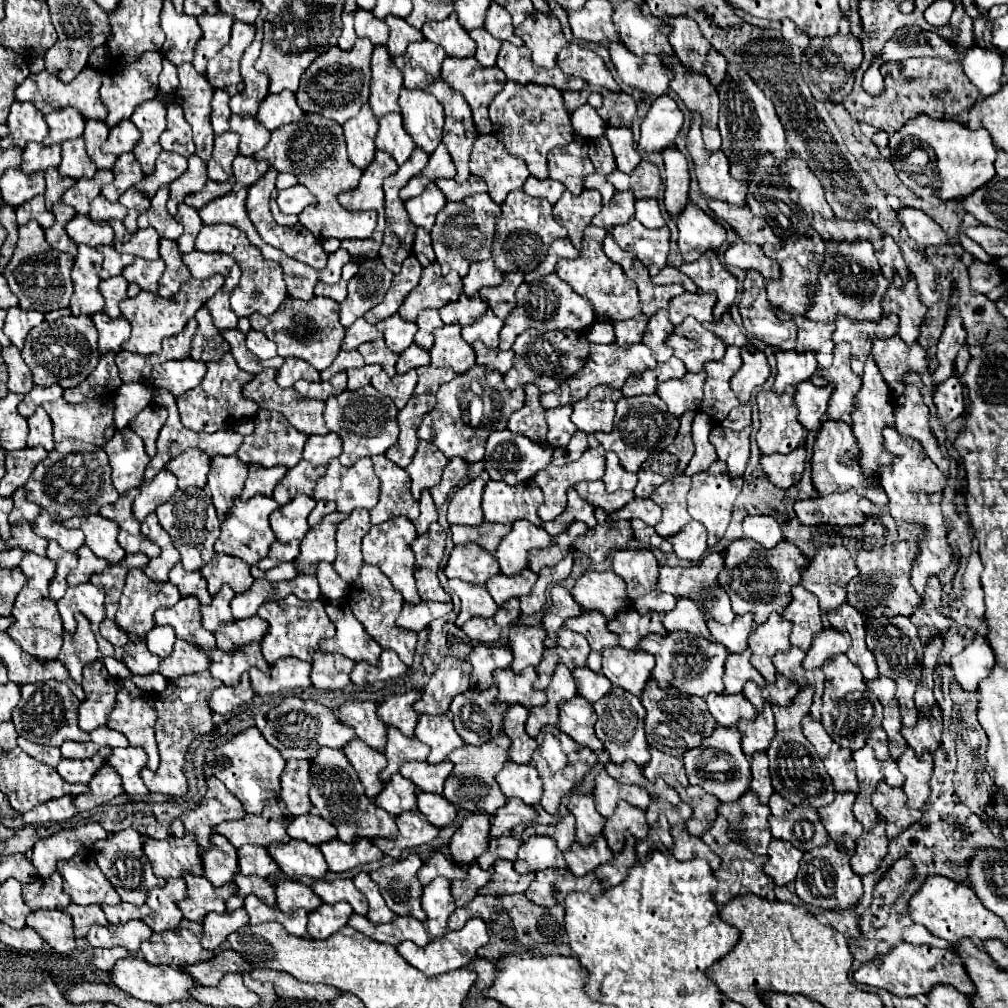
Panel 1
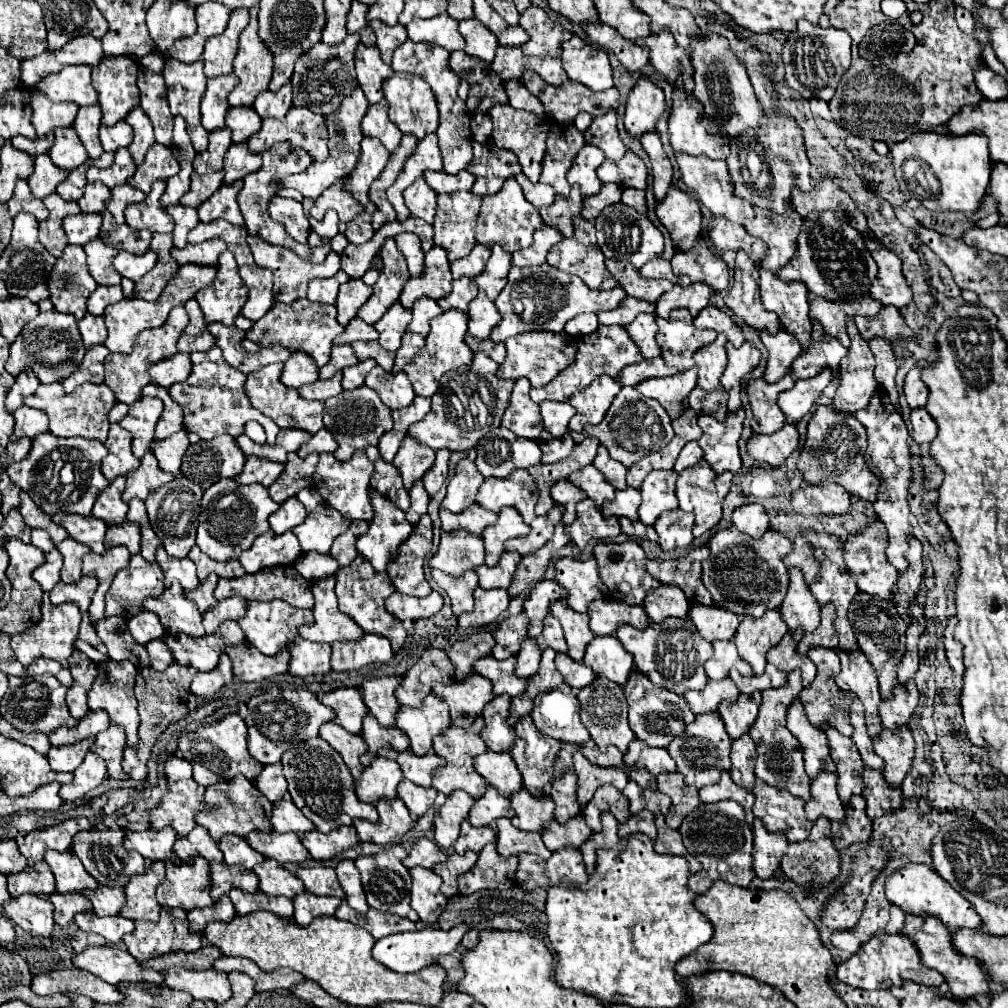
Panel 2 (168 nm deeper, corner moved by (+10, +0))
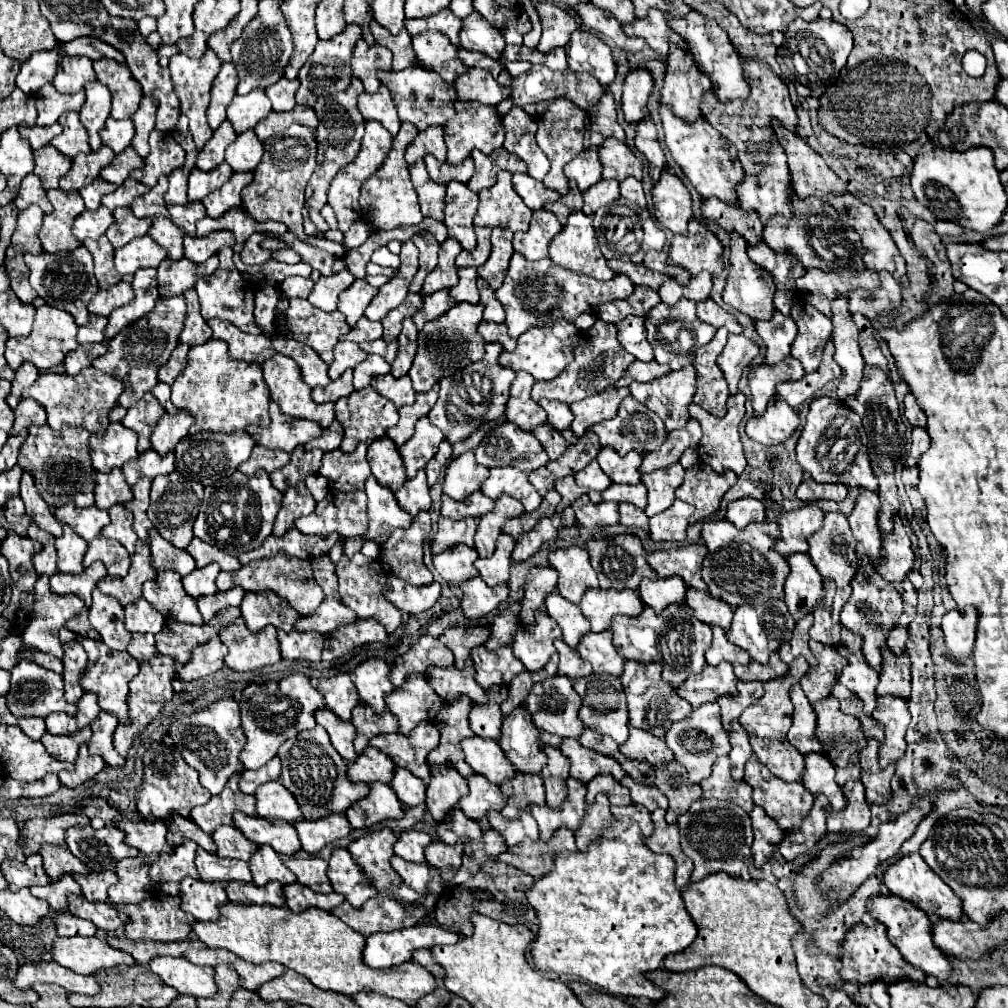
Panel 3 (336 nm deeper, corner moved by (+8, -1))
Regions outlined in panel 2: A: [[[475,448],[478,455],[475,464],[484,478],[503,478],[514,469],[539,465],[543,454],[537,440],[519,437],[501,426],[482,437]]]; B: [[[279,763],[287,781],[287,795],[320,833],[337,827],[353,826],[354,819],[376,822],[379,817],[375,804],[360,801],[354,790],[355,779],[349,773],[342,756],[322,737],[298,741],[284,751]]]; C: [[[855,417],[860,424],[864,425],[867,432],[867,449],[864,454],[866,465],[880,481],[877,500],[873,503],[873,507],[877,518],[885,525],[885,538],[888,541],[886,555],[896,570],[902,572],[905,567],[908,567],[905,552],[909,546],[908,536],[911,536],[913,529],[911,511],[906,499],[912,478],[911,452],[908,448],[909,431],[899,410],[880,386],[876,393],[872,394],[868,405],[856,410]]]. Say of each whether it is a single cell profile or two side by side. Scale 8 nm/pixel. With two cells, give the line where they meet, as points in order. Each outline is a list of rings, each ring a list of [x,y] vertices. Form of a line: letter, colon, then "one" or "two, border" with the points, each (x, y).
A: one
B: one
C: one

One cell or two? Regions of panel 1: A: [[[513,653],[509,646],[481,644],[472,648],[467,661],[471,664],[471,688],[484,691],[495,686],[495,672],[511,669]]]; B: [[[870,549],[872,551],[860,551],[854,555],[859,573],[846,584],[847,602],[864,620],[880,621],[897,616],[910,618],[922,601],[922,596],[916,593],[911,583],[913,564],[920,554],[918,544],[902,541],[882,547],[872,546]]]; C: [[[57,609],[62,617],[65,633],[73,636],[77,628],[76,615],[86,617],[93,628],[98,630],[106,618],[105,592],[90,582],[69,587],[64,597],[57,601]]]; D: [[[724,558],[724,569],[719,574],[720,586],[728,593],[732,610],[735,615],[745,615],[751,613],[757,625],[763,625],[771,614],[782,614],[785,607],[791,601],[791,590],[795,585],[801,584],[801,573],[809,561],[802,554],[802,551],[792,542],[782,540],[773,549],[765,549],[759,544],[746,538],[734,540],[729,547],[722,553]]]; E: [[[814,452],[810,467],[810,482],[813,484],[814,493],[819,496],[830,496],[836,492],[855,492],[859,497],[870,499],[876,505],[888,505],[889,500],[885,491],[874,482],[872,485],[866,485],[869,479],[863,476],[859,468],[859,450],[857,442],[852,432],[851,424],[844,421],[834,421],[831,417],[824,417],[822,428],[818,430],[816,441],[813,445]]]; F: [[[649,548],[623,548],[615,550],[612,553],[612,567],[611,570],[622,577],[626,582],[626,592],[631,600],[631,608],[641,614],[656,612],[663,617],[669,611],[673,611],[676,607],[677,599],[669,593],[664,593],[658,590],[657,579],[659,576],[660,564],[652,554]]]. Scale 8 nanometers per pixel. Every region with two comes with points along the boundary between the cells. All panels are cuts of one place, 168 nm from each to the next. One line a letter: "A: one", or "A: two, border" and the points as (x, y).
A: one
B: one
C: one
D: one
E: one
F: one

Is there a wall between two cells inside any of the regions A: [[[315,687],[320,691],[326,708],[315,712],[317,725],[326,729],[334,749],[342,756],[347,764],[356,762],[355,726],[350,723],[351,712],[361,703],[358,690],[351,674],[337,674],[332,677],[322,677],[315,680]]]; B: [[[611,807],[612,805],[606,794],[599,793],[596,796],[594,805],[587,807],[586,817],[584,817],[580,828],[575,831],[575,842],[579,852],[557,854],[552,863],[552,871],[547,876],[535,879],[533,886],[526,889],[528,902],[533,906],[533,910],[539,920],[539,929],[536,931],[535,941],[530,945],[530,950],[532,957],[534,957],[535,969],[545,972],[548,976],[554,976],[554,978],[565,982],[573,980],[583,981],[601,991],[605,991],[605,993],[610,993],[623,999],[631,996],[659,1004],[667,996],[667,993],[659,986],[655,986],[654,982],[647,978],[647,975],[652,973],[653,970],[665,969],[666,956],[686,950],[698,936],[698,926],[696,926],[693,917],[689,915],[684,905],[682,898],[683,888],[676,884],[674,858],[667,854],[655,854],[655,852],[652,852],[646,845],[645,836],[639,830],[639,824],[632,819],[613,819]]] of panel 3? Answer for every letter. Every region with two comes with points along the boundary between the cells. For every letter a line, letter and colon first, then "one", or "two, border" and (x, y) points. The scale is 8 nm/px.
A: two, border (326, 707), (331, 709), (342, 720), (349, 721)
B: two, border (613, 819), (601, 835), (585, 851), (579, 852)

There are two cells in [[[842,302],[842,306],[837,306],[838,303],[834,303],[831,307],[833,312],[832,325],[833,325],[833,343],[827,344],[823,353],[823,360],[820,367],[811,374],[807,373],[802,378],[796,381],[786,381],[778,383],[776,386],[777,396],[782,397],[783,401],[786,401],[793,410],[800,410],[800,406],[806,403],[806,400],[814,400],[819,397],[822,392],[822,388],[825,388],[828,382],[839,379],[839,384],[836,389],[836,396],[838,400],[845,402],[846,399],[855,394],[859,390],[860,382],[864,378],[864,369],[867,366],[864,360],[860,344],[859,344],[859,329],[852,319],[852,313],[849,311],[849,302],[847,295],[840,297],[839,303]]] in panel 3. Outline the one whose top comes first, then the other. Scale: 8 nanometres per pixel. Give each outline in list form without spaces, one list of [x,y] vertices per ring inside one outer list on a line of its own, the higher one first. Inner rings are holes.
[[[847,295],[840,297],[837,306],[834,303],[831,307],[833,312],[833,345],[835,347],[833,358],[842,370],[841,379],[836,389],[838,400],[845,402],[846,399],[859,390],[860,382],[864,378],[864,369],[867,366],[864,360],[860,344],[859,329],[852,319],[852,313],[849,311],[849,302]]]
[[[833,343],[827,344],[820,367],[811,374],[805,374],[799,380],[778,383],[776,386],[777,396],[782,397],[782,400],[796,411],[800,410],[800,406],[806,403],[806,400],[812,401],[819,397],[822,388],[825,388],[824,386],[828,382],[841,379],[842,370],[833,358],[834,351]]]

